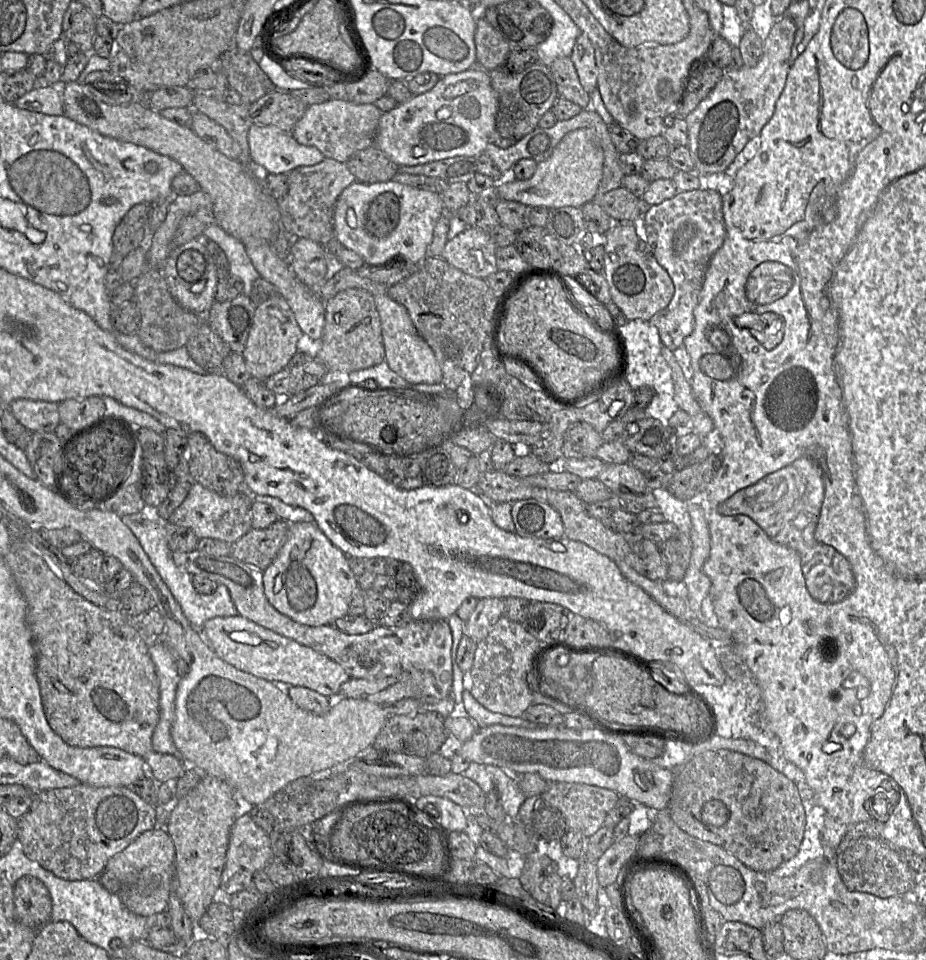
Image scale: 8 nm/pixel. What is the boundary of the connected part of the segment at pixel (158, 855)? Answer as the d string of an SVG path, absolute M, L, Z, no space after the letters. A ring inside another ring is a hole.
M165 827L141 833L122 852L111 857L103 872L113 875L119 883L121 902L133 913L150 917L166 911L174 874L175 845Z

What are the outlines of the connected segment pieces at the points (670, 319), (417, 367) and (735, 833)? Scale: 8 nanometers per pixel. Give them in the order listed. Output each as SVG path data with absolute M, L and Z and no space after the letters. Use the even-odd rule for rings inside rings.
M712 189L678 192L671 199L646 207L643 217L648 250L667 271L674 285L674 295L668 306L649 321L656 326L663 345L674 351L683 346L684 339L693 331L693 312L699 302L709 261L725 239L722 195Z
M387 294L373 296L380 316L385 361L389 367L411 384L441 383L441 367L431 347L415 328L407 309Z
M728 749L699 753L674 771L668 813L687 834L722 847L747 867L760 872L773 872L794 857L805 828L805 810L794 783L768 763Z

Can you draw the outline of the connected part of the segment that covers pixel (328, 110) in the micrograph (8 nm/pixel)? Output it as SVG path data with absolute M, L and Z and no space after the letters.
M329 99L308 106L291 134L300 144L317 148L325 158L346 163L355 152L375 144L381 115L382 112L373 103L355 104L348 100Z

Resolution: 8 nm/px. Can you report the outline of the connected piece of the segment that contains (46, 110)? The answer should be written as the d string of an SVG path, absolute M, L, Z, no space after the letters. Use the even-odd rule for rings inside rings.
M39 83L33 90L17 99L14 105L20 109L46 115L64 115L60 86Z

